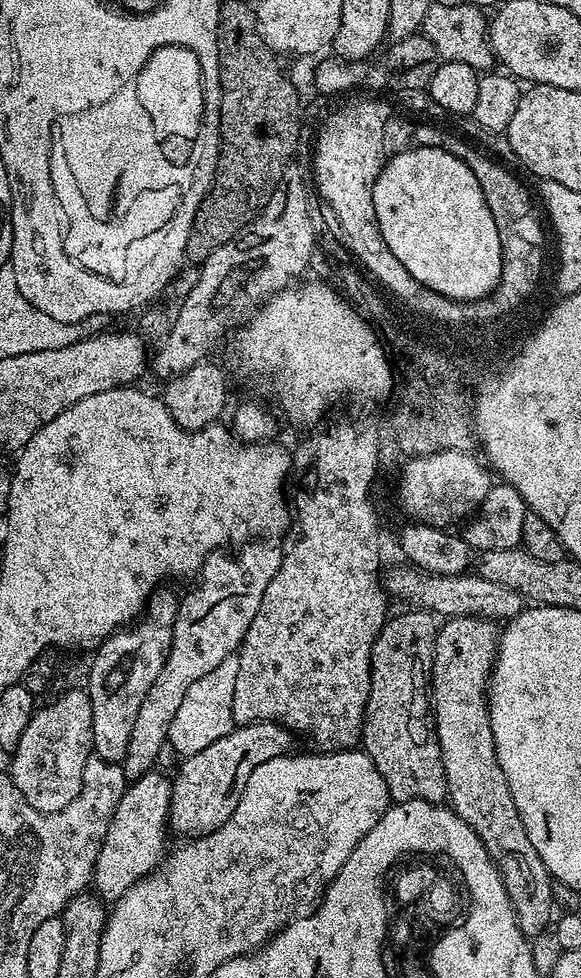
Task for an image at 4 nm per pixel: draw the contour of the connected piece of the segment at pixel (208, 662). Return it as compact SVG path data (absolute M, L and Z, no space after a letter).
M248 544L233 556L226 553L221 550L204 559L194 580L196 585L179 601L172 623L172 645L158 678L154 678L150 690L146 690L146 699L142 701L134 731L130 734L130 746L126 746L122 761L125 781L142 778L157 767L156 759L168 744L168 731L174 722L174 714L178 714L178 706L182 706L186 690L202 678L202 674L210 674L222 658L239 649L250 622L254 622L254 614L258 614L270 578L278 574L281 549L271 548L268 544Z

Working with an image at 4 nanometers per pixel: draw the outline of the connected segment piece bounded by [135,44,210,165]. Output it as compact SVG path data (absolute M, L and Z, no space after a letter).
M171 44L162 46L158 54L154 54L156 60L148 60L144 74L136 76L135 94L143 101L146 112L150 116L149 127L155 130L158 150L164 153L167 162L171 165L180 164L182 158L174 152L174 138L170 136L170 112L184 112L184 114L198 114L194 118L184 118L186 128L182 126L180 132L194 132L194 130L206 130L210 124L209 116L202 116L200 111L206 107L206 100L198 100L198 84L206 84L204 75L206 70L199 64L199 60L186 46Z

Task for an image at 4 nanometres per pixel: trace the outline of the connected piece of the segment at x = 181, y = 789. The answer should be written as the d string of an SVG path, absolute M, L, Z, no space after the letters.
M261 720L259 724L242 724L233 727L230 734L218 738L218 742L210 742L206 750L198 750L198 754L183 757L179 761L180 769L176 777L171 777L172 797L168 807L167 827L172 828L184 838L199 838L218 830L234 814L234 806L238 806L238 798L242 798L242 790L246 790L246 782L250 782L250 774L262 766L262 762L270 762L270 758L283 756L294 740L293 733L275 721Z

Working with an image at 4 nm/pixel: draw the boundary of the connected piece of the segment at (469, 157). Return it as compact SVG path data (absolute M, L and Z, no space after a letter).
M456 135L453 140L448 140L444 149L462 158L462 162L466 162L470 170L474 170L474 178L478 178L478 186L482 186L486 206L490 206L490 214L494 214L494 226L498 226L498 238L502 242L502 254L504 255L500 277L508 280L508 284L504 284L504 292L520 292L524 284L539 285L542 280L540 275L544 272L545 225L534 203L533 193L532 196L528 193L527 186L510 169L503 168L498 161L491 160L486 153L479 152L474 145L467 144L459 135Z

